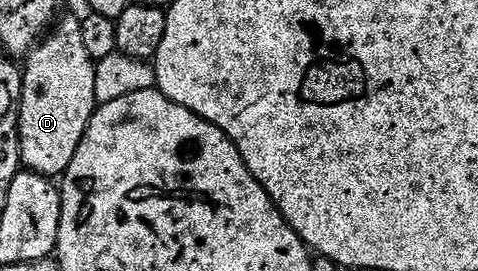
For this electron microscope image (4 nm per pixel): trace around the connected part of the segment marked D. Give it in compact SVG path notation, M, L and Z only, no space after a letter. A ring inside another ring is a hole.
M76 16L64 17L58 26L55 24L45 34L46 42L42 46L39 44L29 50L25 58L27 61L24 62L18 125L22 149L21 164L27 170L41 174L47 179L58 179L65 174L84 139L86 128L90 126L90 118L93 117L96 108L96 63L84 48L82 21Z

